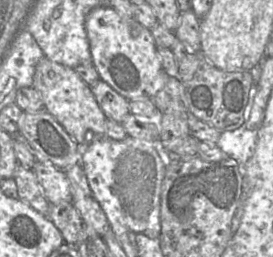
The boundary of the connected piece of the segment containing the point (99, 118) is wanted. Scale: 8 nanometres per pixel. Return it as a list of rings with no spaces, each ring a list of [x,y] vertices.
[[[45,56],[36,65],[33,87],[39,92],[49,112],[81,147],[87,147],[95,140],[104,138],[106,116],[99,107],[91,88],[73,68],[55,63]]]

